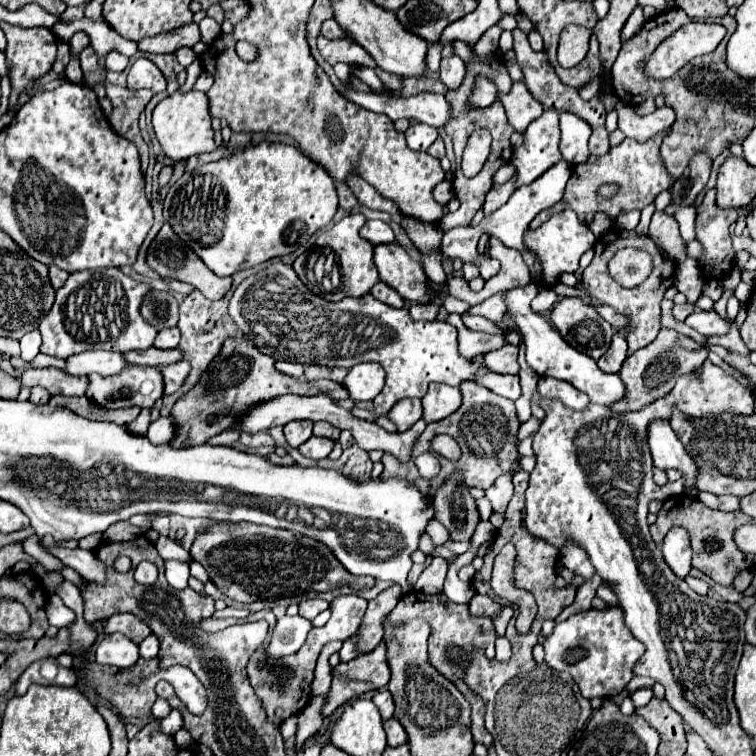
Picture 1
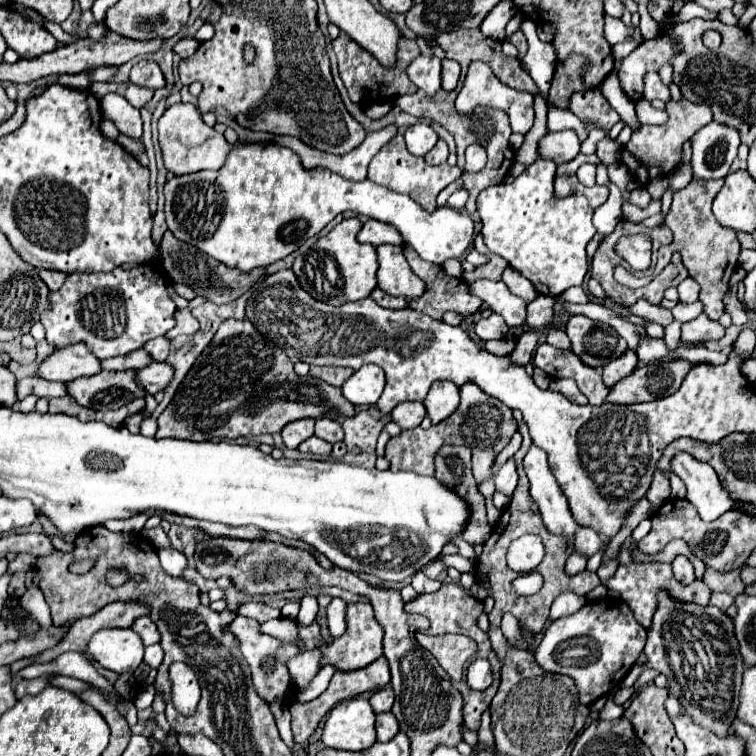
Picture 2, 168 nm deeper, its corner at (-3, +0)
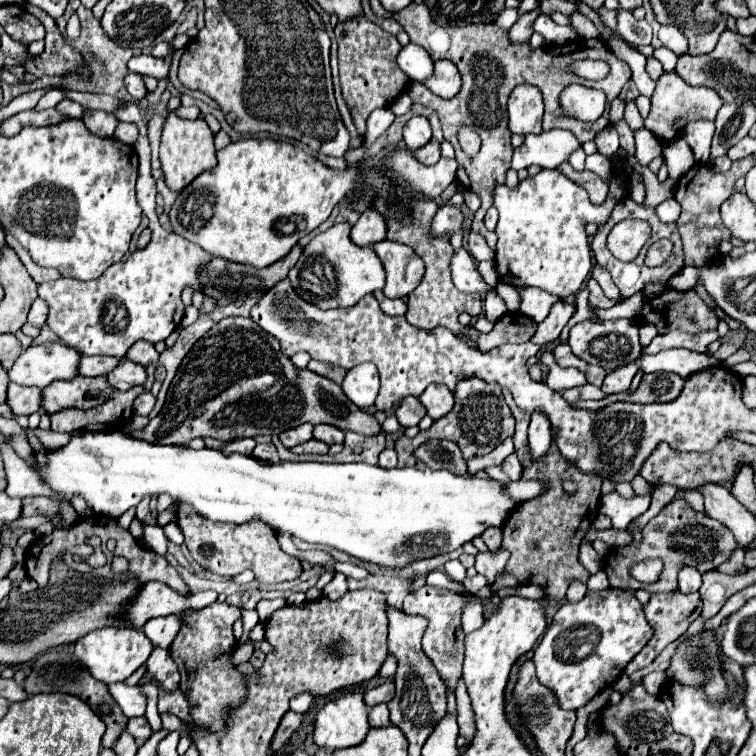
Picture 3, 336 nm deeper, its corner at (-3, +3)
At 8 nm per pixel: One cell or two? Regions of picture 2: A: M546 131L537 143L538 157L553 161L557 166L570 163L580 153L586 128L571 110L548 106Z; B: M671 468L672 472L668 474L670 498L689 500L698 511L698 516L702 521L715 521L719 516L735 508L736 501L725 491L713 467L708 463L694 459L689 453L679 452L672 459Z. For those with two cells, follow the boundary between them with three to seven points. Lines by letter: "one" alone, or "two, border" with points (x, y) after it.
A: two, border (547, 132), (573, 128), (581, 135)
B: two, border (672, 472), (681, 479), (686, 490), (686, 498)

